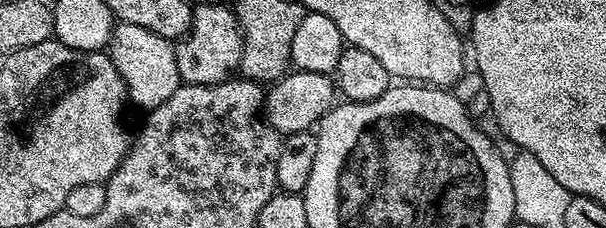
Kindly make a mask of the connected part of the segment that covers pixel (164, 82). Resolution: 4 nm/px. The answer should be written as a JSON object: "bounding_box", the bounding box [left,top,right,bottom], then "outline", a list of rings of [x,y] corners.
{"bounding_box":[109,22,181,112],"outline":[[[116,22],[115,29],[111,31],[109,57],[127,86],[128,99],[136,102],[143,112],[150,112],[165,104],[165,100],[169,100],[169,96],[173,96],[181,84],[172,39],[157,36],[157,32],[149,32],[149,28]]]}

